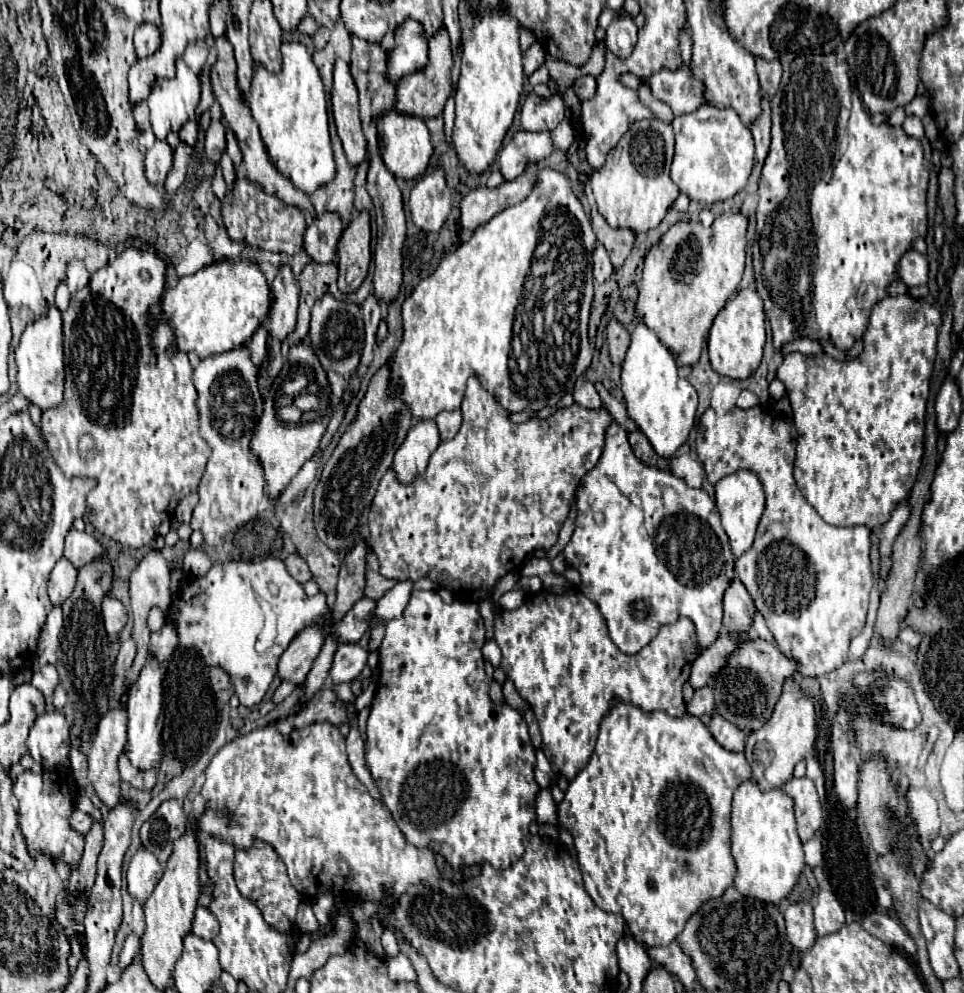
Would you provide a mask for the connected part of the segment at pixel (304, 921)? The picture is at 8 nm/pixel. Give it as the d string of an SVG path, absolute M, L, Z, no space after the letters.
M302 902L298 906L298 914L296 914L296 926L300 932L316 932L320 926L318 926L318 920L312 912L312 906L310 902Z

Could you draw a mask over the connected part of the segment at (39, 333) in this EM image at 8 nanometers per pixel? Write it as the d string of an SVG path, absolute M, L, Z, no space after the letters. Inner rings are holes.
M52 304L44 316L36 318L22 332L20 344L16 346L18 366L18 392L42 410L58 406L64 390L64 354L62 354L62 314Z

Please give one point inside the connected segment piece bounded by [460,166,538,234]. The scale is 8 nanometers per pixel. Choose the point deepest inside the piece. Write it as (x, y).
(478, 206)

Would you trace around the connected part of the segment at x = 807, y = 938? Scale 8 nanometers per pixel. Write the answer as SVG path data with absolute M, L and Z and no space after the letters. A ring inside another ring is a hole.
M796 902L784 910L788 940L800 952L808 950L816 940L814 920L812 920L812 904L810 902Z

